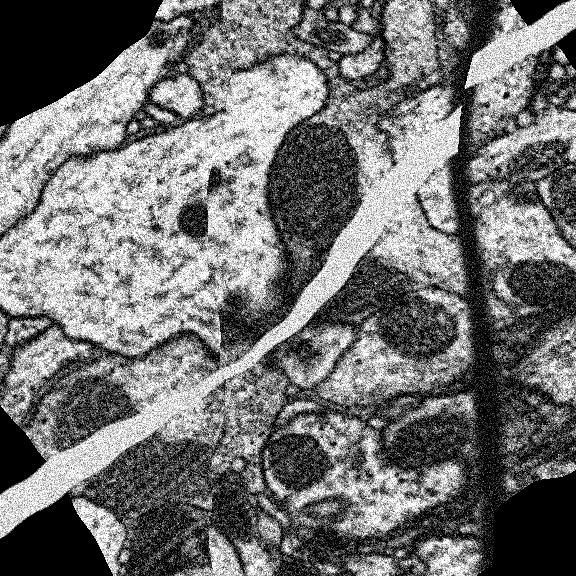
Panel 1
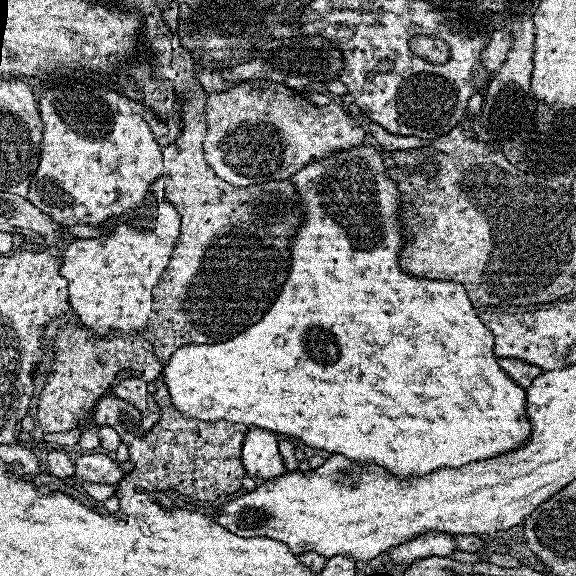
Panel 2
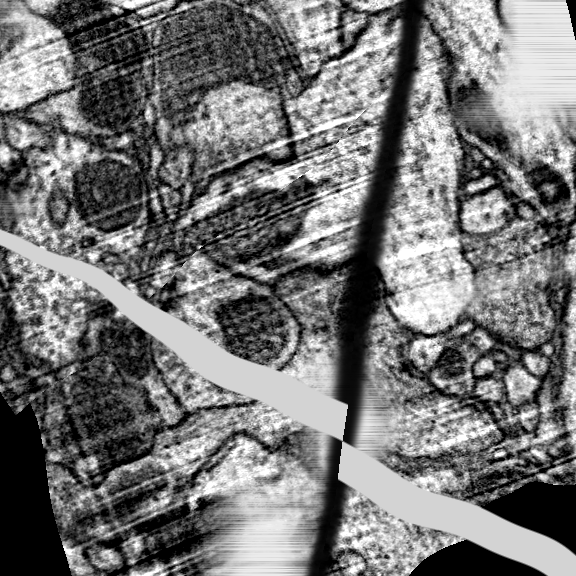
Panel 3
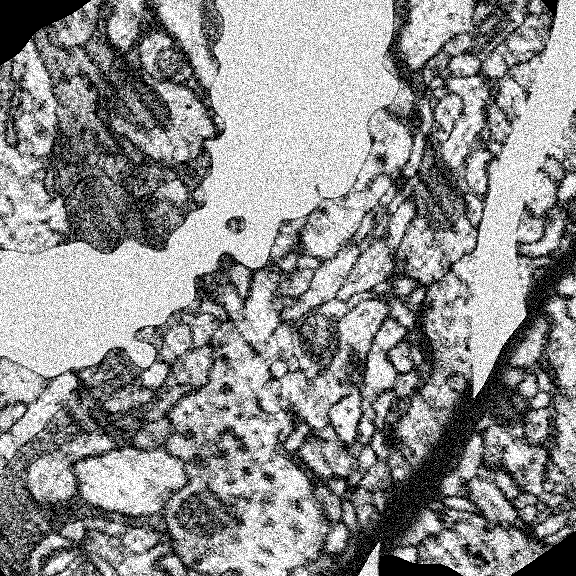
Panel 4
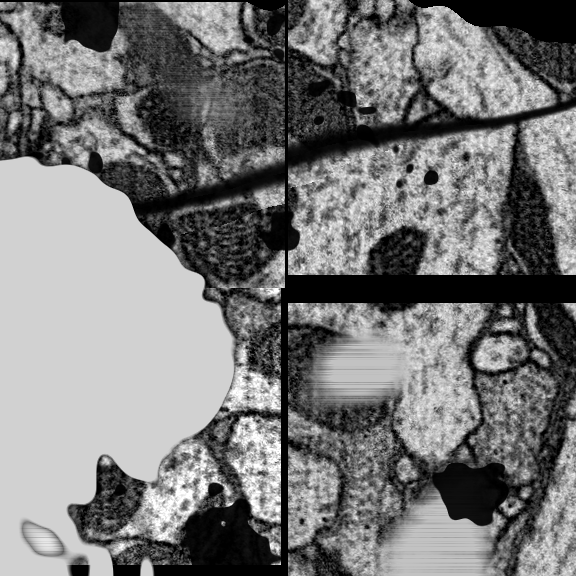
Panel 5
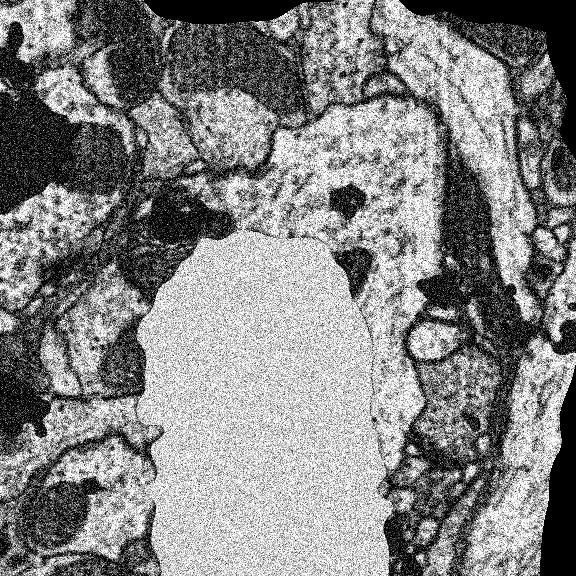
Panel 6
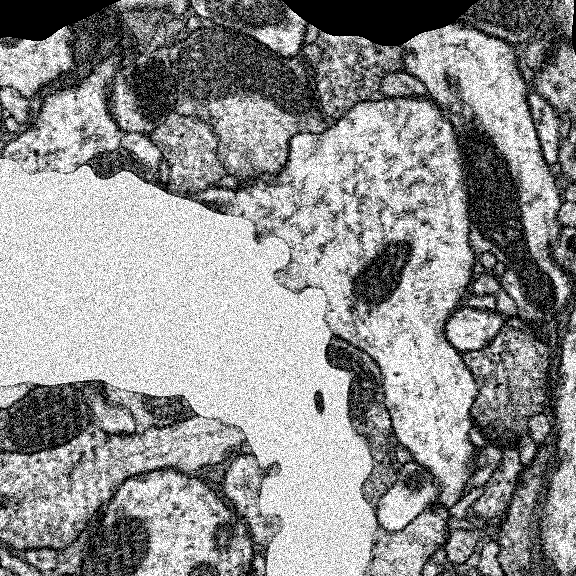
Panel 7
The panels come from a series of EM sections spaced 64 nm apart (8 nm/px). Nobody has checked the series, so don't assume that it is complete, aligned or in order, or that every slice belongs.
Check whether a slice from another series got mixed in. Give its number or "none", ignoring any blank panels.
4

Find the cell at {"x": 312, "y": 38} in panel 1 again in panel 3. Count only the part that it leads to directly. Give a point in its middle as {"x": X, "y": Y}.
{"x": 455, "y": 377}

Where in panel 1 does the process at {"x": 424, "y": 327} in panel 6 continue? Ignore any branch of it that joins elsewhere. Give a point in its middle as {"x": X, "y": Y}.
{"x": 181, "y": 93}

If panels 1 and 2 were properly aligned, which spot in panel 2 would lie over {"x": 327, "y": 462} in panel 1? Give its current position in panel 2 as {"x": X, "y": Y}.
{"x": 403, "y": 84}

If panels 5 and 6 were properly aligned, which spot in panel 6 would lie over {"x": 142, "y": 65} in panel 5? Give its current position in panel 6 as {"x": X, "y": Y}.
{"x": 99, "y": 28}

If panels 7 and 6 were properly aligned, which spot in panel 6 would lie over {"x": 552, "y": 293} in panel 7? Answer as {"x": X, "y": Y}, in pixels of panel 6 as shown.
{"x": 512, "y": 316}

